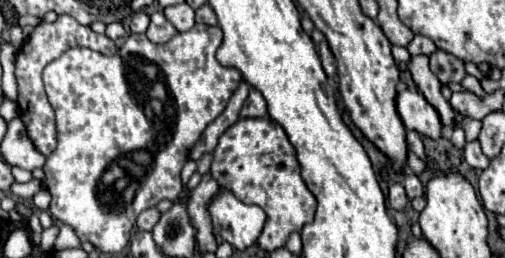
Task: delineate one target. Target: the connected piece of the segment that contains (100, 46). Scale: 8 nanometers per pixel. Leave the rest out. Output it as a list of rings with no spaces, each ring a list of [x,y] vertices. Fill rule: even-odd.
[[[58,16],[56,22],[40,22],[34,32],[28,36],[24,46],[20,48],[16,56],[16,78],[18,78],[18,108],[20,108],[20,118],[24,120],[24,128],[28,132],[28,138],[36,146],[36,150],[44,156],[50,156],[52,150],[56,148],[56,128],[54,128],[54,112],[52,106],[48,104],[44,84],[42,84],[42,70],[56,60],[60,54],[64,54],[70,48],[76,46],[86,46],[94,52],[100,52],[104,56],[114,56],[116,46],[114,42],[104,36],[104,34],[94,34],[88,26],[78,24],[72,16]]]

